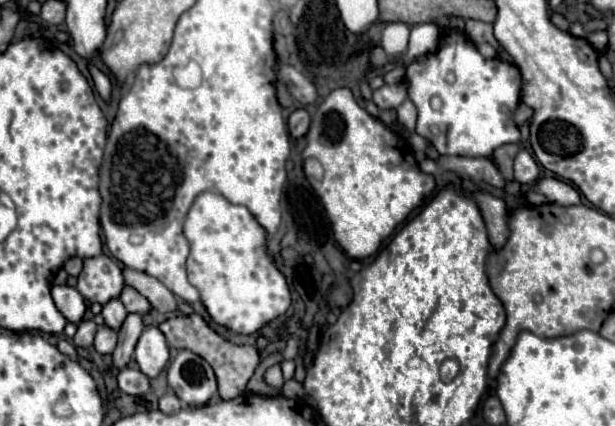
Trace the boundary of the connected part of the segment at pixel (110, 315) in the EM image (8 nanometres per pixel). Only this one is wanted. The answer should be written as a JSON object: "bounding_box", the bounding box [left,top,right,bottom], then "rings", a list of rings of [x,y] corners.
{"bounding_box":[102,297,126,329],"rings":[[[114,297],[114,301],[108,301],[104,307],[102,307],[102,315],[104,315],[104,321],[108,327],[112,329],[120,329],[124,317],[126,317],[126,307],[122,305],[122,301],[118,297]]]}

